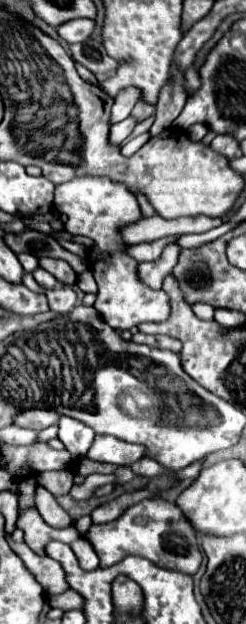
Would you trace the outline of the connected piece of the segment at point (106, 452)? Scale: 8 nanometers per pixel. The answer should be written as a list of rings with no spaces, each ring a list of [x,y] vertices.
[[[96,436],[88,450],[90,460],[118,464],[118,466],[130,466],[136,460],[140,460],[144,454],[146,454],[144,446],[130,444],[114,436]]]

